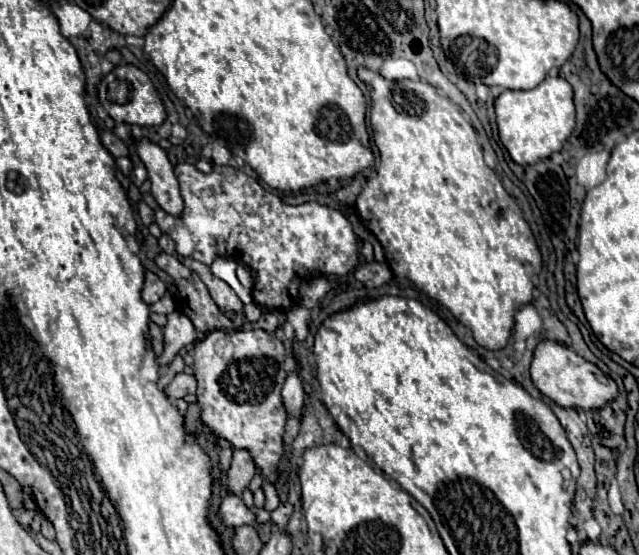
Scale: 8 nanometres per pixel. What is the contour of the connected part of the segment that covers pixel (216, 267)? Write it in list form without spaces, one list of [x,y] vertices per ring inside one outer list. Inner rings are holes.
[[[217,258],[217,260],[211,264],[211,272],[213,272],[217,278],[221,278],[223,282],[227,282],[245,304],[251,304],[253,298],[251,298],[249,290],[245,290],[245,288],[241,286],[241,282],[237,280],[235,268],[237,268],[237,262],[231,260],[231,258]]]

